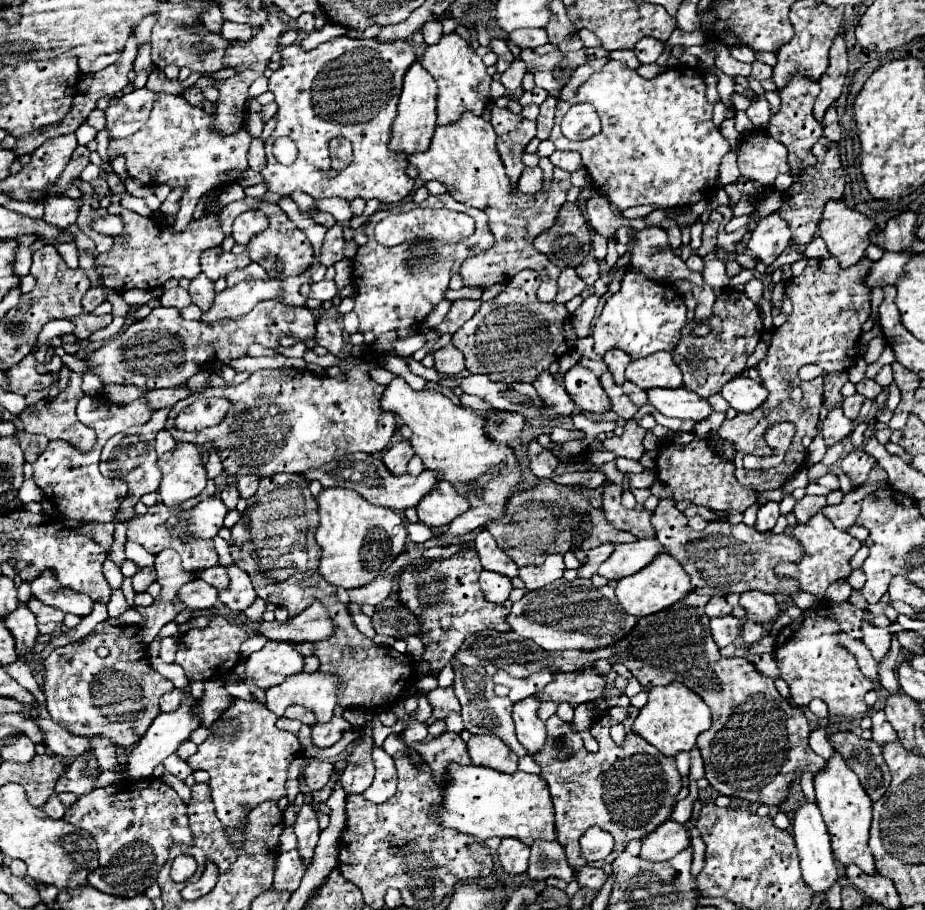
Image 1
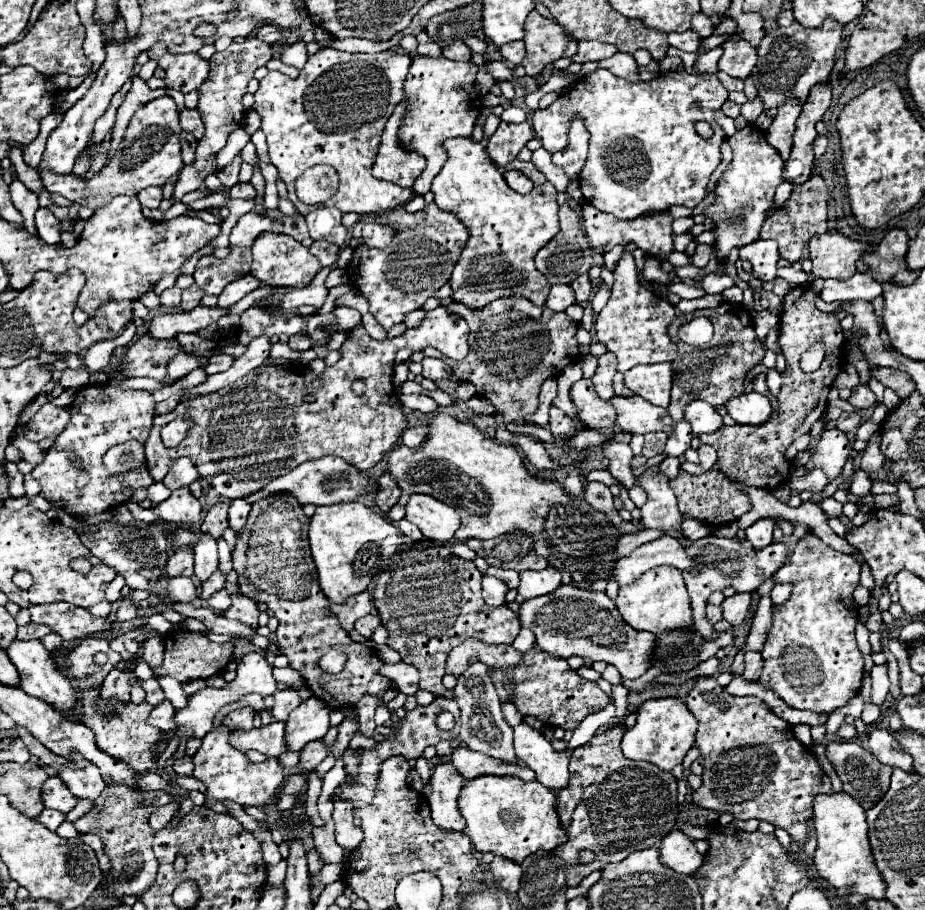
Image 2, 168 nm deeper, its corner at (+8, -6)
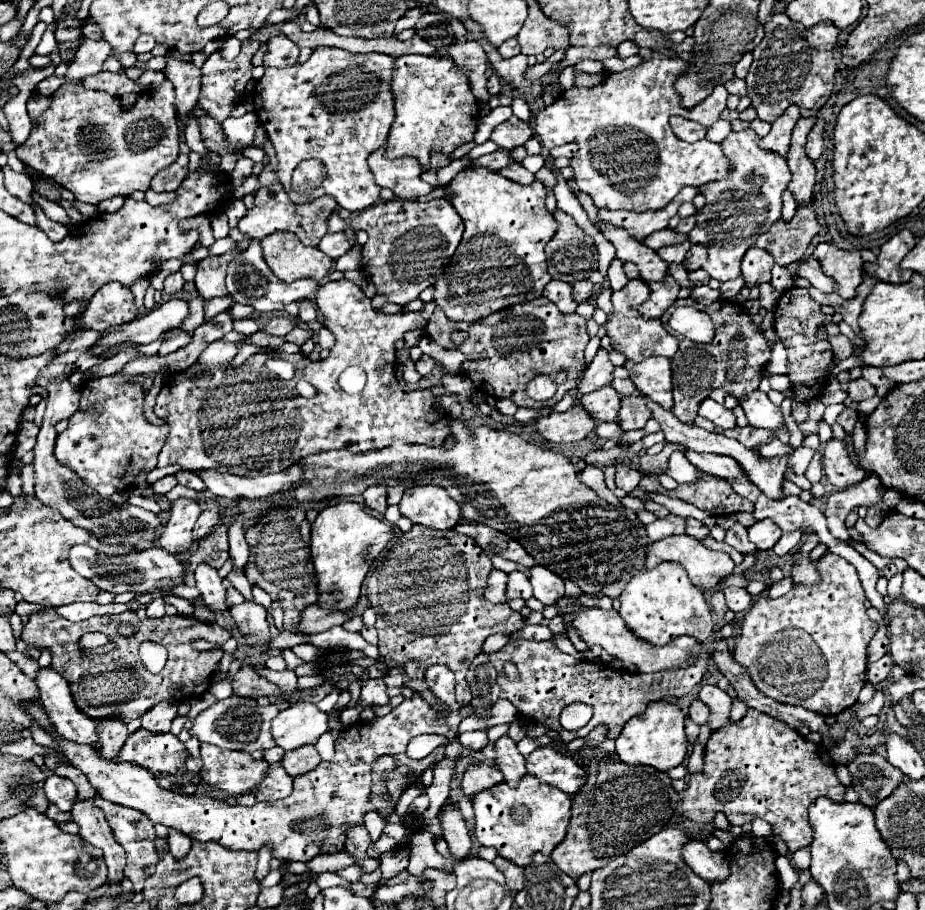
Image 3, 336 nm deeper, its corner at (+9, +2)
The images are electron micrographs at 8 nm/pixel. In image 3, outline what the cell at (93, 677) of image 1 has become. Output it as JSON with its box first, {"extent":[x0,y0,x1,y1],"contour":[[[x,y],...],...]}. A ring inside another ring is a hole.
{"extent":[119,728,189,776],"contour":[[[143,728],[131,734],[125,742],[125,746],[119,752],[121,762],[129,764],[141,764],[141,768],[149,768],[153,776],[161,774],[173,774],[183,776],[187,774],[185,762],[189,758],[189,752],[185,744],[169,734],[151,734]]]}

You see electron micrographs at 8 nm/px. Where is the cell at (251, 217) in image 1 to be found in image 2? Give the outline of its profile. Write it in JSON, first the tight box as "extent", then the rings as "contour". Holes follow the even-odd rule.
{"extent":[230,206,314,246],"contour":[[[256,206],[252,212],[244,214],[244,216],[238,220],[238,224],[232,228],[230,246],[252,246],[252,242],[256,240],[256,236],[260,236],[262,232],[280,232],[280,234],[288,234],[288,236],[296,238],[298,242],[302,242],[304,246],[310,246],[310,244],[314,242],[314,240],[310,238],[310,234],[308,234],[304,216],[296,214],[296,216],[292,218],[292,216],[282,214],[280,210],[266,210],[266,208],[262,208],[262,206]]]}

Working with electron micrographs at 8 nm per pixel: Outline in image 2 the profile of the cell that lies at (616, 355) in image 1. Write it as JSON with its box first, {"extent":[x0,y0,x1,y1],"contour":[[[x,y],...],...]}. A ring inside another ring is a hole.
{"extent":[592,352,616,400],"contour":[[[606,352],[598,358],[598,370],[592,378],[594,386],[596,386],[596,394],[604,400],[610,400],[614,396],[614,388],[612,388],[612,378],[616,374],[616,356],[612,352]]]}

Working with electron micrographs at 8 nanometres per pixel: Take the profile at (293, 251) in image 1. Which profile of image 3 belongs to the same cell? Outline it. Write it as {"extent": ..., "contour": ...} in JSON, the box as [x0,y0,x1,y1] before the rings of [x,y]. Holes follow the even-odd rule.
{"extent":[261,232,333,282],"contour":[[[275,232],[261,240],[263,256],[273,274],[283,282],[295,282],[299,278],[323,280],[333,260],[317,248],[309,248],[297,240],[291,232]]]}

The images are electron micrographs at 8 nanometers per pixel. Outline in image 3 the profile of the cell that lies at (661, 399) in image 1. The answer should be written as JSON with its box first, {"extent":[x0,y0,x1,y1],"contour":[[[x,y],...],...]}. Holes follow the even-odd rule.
{"extent":[699,398,737,428],"contour":[[[707,398],[701,402],[701,408],[699,408],[699,416],[711,420],[715,426],[721,426],[721,428],[733,428],[737,424],[735,420],[735,414],[733,410],[717,404],[715,400]]]}

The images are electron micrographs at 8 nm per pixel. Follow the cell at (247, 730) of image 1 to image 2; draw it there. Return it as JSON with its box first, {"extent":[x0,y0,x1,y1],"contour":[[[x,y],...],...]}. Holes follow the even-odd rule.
{"extent":[194,726,284,810],"contour":[[[218,726],[202,738],[202,746],[194,754],[194,776],[206,786],[206,804],[212,806],[222,800],[234,800],[242,806],[258,806],[262,810],[270,808],[284,782],[282,764],[278,758],[268,758],[260,764],[254,764],[244,756],[244,752],[234,748],[228,738],[230,730],[226,726]]]}

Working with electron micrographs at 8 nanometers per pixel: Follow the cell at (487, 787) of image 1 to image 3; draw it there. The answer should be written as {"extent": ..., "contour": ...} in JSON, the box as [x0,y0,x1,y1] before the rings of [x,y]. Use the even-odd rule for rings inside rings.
{"extent":[473,774,571,866],"contour":[[[525,774],[517,788],[509,788],[505,782],[479,792],[473,798],[475,808],[475,838],[481,846],[495,848],[503,858],[517,866],[527,866],[535,852],[549,856],[553,848],[563,842],[567,824],[571,818],[571,798],[559,788]]]}

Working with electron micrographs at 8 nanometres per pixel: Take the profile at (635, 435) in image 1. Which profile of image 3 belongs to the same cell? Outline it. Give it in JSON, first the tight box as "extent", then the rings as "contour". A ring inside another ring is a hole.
{"extent":[615,464,641,494],"contour":[[[617,464],[617,476],[615,476],[615,482],[617,482],[617,488],[625,490],[627,494],[633,492],[641,480],[641,472],[637,470],[631,470],[629,466],[623,466],[623,464]]]}

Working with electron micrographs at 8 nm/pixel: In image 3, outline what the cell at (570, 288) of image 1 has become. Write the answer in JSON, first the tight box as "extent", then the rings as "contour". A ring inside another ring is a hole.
{"extent":[543,280,577,314],"contour":[[[551,280],[545,290],[543,290],[543,296],[547,300],[551,300],[563,314],[573,314],[577,310],[577,302],[573,300],[571,296],[571,286],[567,282],[557,282],[557,280]]]}

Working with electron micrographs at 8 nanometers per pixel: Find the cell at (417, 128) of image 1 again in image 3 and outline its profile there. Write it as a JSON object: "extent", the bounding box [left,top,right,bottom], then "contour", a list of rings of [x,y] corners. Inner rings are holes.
{"extent":[369,148,433,200],"contour":[[[385,148],[369,156],[369,168],[375,174],[375,182],[381,188],[393,190],[393,194],[401,200],[415,200],[433,190],[431,184],[421,180],[421,166],[417,160],[413,158],[387,160],[383,152]]]}

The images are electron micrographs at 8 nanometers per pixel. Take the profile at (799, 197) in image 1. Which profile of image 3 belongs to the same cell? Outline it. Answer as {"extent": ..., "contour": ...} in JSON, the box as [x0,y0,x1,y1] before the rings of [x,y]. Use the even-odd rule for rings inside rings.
{"extent":[755,204,819,266],"contour":[[[805,204],[805,208],[797,210],[791,222],[775,222],[765,234],[757,238],[755,246],[767,250],[773,256],[775,264],[789,266],[805,256],[817,232],[819,222],[815,218],[815,204]]]}

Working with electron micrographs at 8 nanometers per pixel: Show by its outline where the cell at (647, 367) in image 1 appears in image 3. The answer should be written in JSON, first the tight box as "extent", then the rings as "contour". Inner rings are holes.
{"extent":[629,358,673,408],"contour":[[[647,358],[629,370],[629,376],[637,390],[649,396],[661,408],[673,408],[673,384],[671,384],[671,362],[667,358]]]}

